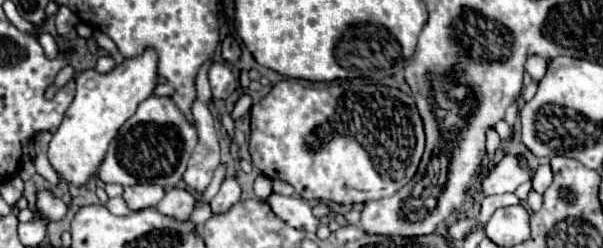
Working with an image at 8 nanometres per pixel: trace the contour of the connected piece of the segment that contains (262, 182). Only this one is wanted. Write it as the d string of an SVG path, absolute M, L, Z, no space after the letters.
M263 174L255 178L253 188L255 188L255 194L257 194L257 198L259 198L259 200L267 200L267 198L269 198L269 194L273 192L273 190L271 190L271 180L269 180L267 176L263 176Z

